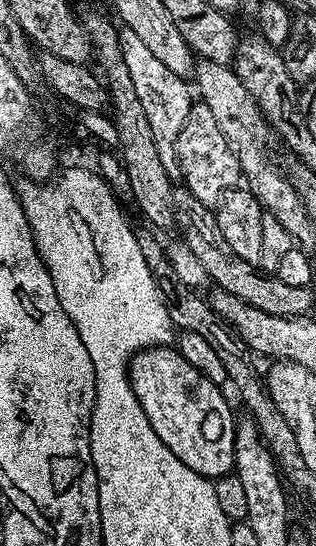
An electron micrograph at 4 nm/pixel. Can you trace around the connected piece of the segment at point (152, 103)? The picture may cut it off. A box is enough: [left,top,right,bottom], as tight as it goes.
[121,30,192,176]

